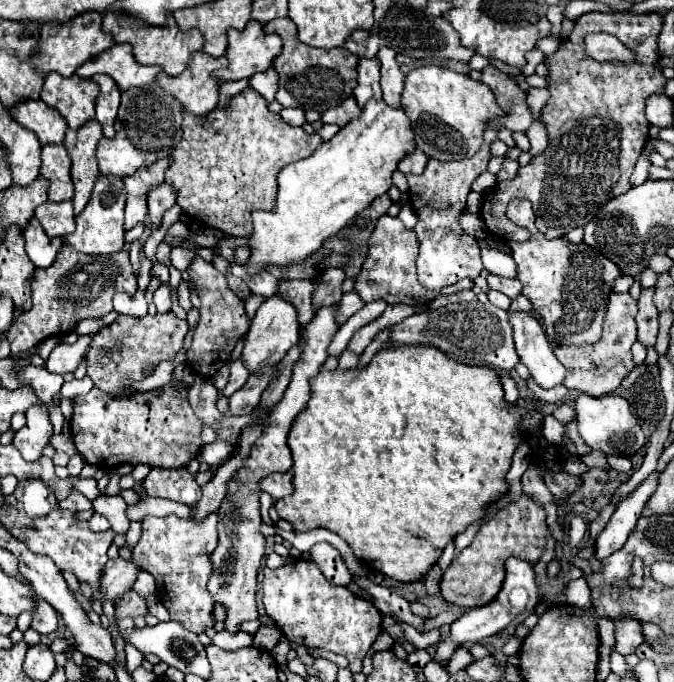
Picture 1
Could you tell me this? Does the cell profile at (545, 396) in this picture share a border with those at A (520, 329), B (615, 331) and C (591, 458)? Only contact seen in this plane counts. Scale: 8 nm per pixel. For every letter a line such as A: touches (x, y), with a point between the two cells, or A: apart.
A: touches (542, 386)
B: touches (567, 388)
C: apart

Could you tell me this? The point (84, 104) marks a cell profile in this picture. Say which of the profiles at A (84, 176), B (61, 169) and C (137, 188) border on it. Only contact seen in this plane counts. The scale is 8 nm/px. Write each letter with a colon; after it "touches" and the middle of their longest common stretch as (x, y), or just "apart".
A: touches (82, 126)
B: apart
C: apart

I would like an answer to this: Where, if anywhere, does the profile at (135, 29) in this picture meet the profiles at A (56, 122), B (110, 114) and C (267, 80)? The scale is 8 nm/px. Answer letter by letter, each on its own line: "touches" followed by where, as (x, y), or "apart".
A: apart
B: apart
C: apart

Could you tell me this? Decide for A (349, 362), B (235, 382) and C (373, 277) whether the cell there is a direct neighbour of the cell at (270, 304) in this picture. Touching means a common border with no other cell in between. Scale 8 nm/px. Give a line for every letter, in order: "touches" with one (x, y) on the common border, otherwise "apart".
A: apart
B: touches (245, 365)
C: apart

